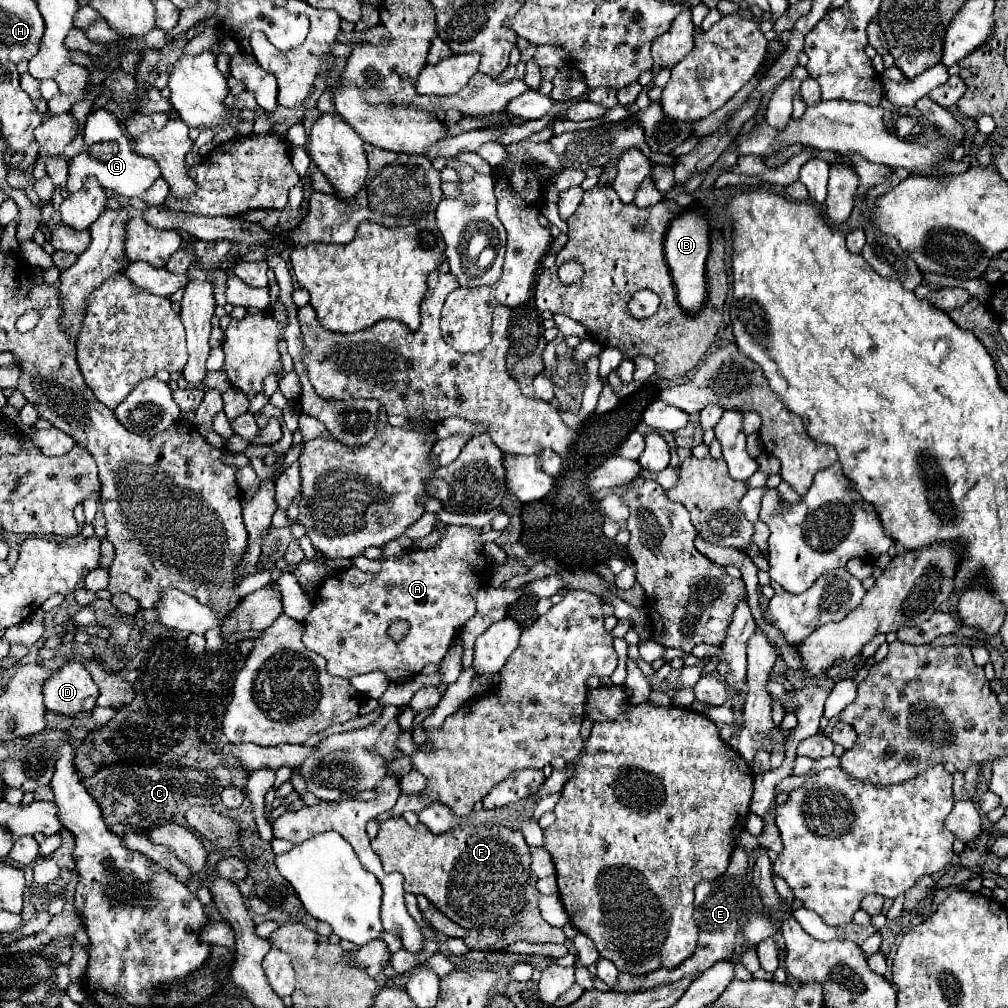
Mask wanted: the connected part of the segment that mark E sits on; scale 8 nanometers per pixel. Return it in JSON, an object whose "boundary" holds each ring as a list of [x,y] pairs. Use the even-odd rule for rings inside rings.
{"boundary":[[[735,849],[725,875],[721,875],[715,881],[701,881],[695,887],[695,913],[693,913],[693,917],[697,919],[697,927],[699,927],[699,943],[697,943],[697,949],[691,955],[691,959],[681,963],[677,969],[671,969],[671,971],[657,969],[649,975],[641,975],[641,977],[619,973],[615,991],[641,991],[641,989],[645,991],[645,989],[653,989],[659,985],[669,985],[689,973],[707,971],[709,967],[713,967],[713,963],[729,959],[735,951],[737,933],[751,911],[751,883],[747,879],[747,861],[749,861],[749,855],[743,849]]]}

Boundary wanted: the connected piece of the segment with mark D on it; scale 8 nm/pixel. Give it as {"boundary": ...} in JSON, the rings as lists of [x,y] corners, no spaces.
{"boundary":[[[73,657],[61,667],[43,687],[45,707],[53,713],[61,713],[73,719],[81,711],[91,711],[99,697],[99,687],[91,679],[85,665]]]}

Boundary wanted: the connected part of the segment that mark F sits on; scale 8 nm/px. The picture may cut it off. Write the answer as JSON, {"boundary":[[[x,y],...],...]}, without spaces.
{"boundary":[[[403,817],[387,819],[379,825],[377,837],[371,841],[373,851],[379,855],[385,873],[401,873],[405,877],[405,891],[425,895],[443,915],[457,925],[467,927],[465,945],[469,951],[503,951],[515,941],[529,943],[565,943],[565,933],[549,925],[539,911],[537,875],[531,871],[531,851],[523,835],[505,825],[463,825],[445,835],[435,835],[423,823],[411,827]]]}

